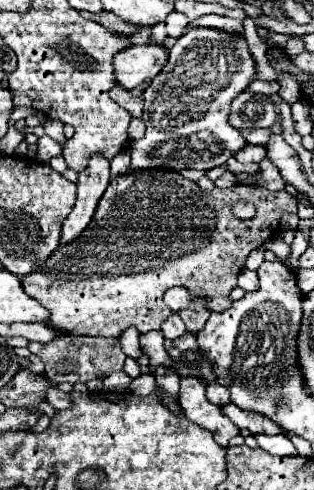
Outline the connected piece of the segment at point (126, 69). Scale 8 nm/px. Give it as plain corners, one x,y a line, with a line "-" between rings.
160,44
128,46
126,50
120,50
112,60
116,82
130,90
148,78
152,80
164,68
164,62
168,60
166,54
168,52

